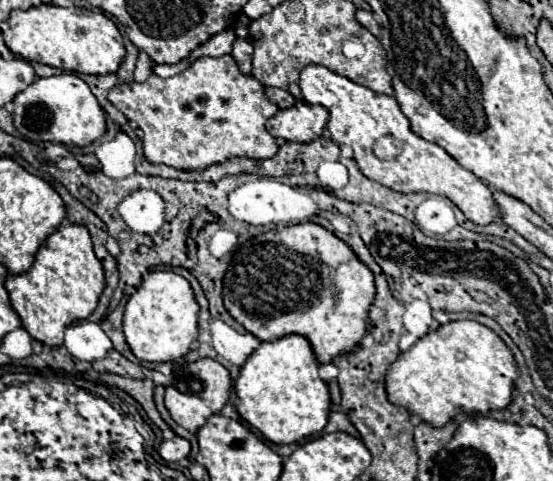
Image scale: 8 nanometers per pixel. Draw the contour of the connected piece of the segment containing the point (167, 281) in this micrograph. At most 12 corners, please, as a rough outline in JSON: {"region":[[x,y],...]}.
{"region":[[151,271],[125,303],[133,355],[161,363],[197,339],[199,305],[173,271]]}

